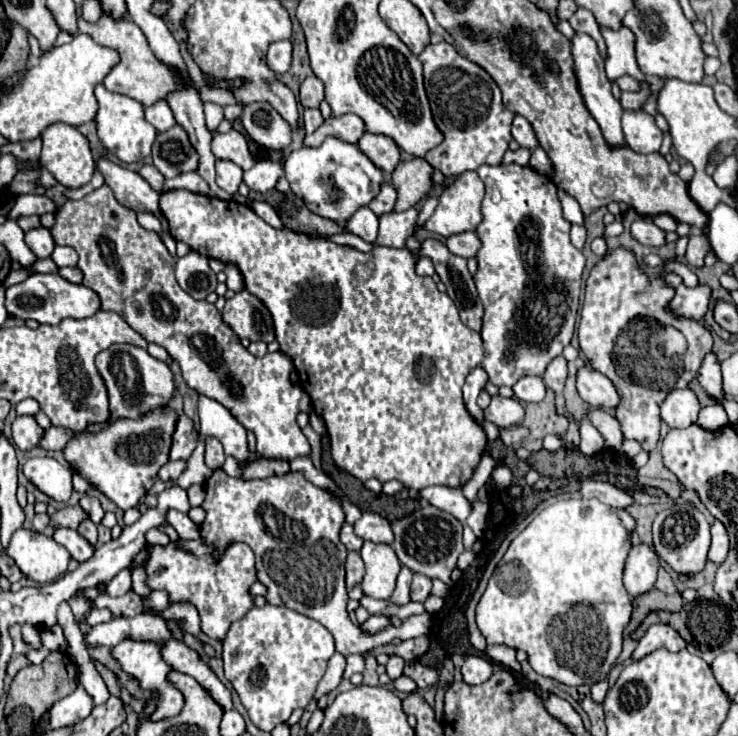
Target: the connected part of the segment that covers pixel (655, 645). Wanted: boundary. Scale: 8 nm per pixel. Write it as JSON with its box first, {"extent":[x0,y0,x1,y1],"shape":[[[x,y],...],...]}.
{"extent":[634,625,686,659],"shape":[[[652,625],[646,635],[640,639],[636,651],[634,651],[634,659],[642,659],[644,655],[660,649],[660,647],[666,647],[668,651],[672,653],[678,653],[680,649],[686,649],[686,641],[670,627],[670,625]]]}

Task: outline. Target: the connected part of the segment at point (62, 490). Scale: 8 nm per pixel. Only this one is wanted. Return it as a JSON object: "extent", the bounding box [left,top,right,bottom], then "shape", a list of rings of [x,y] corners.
{"extent":[24,457,72,503],"shape":[[[32,457],[24,465],[24,475],[54,501],[66,503],[72,495],[72,471],[50,457]]]}

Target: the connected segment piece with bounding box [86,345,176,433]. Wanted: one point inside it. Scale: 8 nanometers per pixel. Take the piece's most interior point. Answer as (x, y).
(137, 383)

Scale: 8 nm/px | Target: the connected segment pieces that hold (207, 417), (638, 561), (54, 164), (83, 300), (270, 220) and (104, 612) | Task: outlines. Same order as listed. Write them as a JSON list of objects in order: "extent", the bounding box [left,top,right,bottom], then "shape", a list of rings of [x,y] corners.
[{"extent":[198,393,250,463],"shape":[[[200,393],[198,397],[198,415],[200,415],[200,435],[202,437],[216,437],[224,445],[224,453],[232,455],[240,461],[250,463],[248,455],[248,441],[246,441],[246,429],[232,417],[232,411],[218,401],[212,401],[210,397],[204,397]]]},{"extent":[624,543,660,597],"shape":[[[640,543],[630,549],[624,567],[624,585],[632,597],[646,593],[654,587],[656,571],[660,567],[658,555],[646,545]]]},{"extent":[42,123,96,189],"shape":[[[56,123],[50,125],[48,129],[44,129],[42,137],[42,165],[56,177],[58,183],[62,183],[68,189],[78,189],[86,183],[90,183],[94,171],[96,171],[96,161],[90,149],[90,141],[86,139],[86,135],[82,135],[76,127],[72,125],[64,125],[64,123]]]},{"extent":[4,273,100,325],"shape":[[[34,273],[26,281],[6,287],[6,301],[4,307],[10,317],[14,319],[36,319],[38,323],[46,325],[58,325],[64,319],[86,319],[92,317],[100,309],[98,295],[84,287],[74,285],[66,279],[62,279],[58,273]]]},{"extent":[250,201,282,227],"shape":[[[252,201],[252,203],[250,203],[250,207],[252,207],[252,211],[254,211],[258,217],[266,219],[266,223],[268,223],[268,225],[272,225],[272,227],[282,227],[280,217],[276,215],[276,211],[274,211],[268,203],[264,203],[264,201]]]},{"extent":[86,609,114,625],"shape":[[[94,609],[86,621],[88,621],[88,625],[98,625],[98,623],[108,623],[112,619],[114,619],[114,615],[110,609]]]}]

